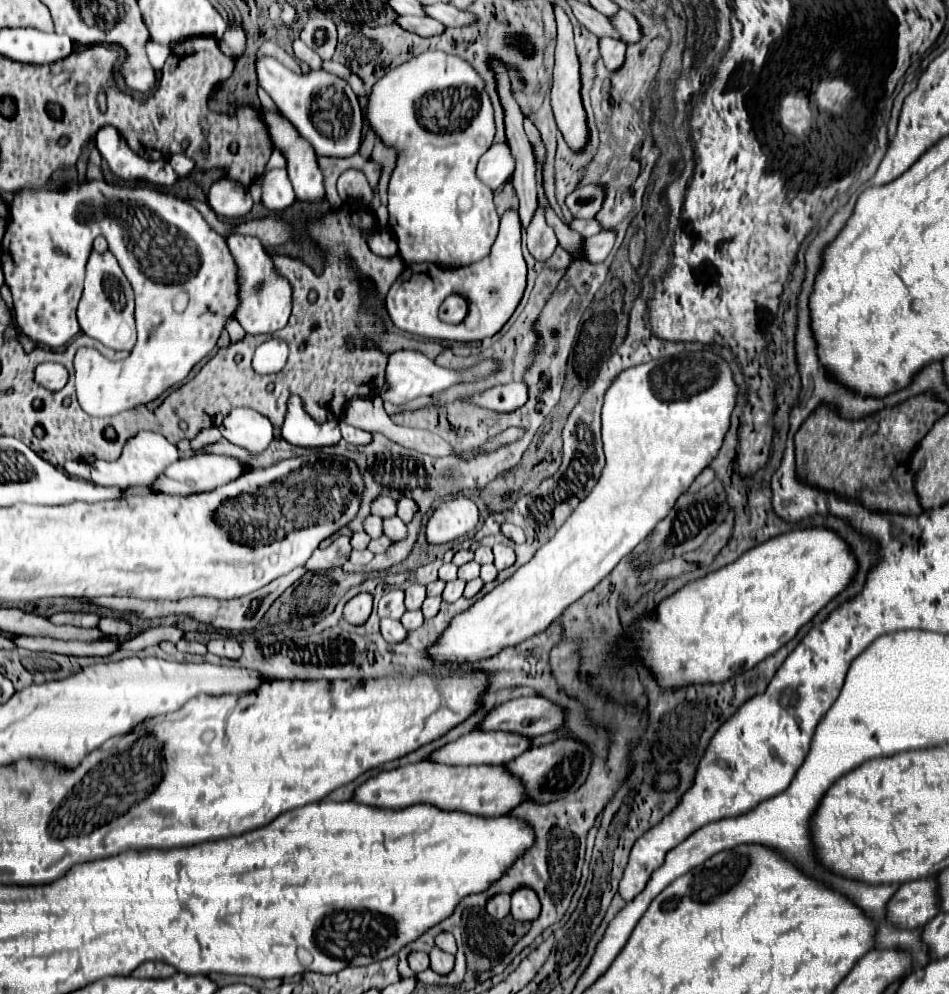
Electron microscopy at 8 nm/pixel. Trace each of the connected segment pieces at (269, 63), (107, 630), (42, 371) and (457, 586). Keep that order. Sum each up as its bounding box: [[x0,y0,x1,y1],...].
[[257,58,363,158],[97,618,131,638],[35,362,67,390],[443,580,465,602]]

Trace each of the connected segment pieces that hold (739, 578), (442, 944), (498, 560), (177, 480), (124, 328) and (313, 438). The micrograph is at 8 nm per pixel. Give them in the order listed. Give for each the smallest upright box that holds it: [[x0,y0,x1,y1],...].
[[637,526,857,686],[435,932,457,954],[493,544,515,570],[153,454,249,494],[77,250,137,352],[281,396,341,448]]

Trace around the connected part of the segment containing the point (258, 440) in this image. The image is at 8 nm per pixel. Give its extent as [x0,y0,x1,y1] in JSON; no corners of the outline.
[219,408,273,454]

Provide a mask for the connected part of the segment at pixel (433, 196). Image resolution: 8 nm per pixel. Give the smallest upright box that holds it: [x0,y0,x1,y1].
[367,50,499,266]

